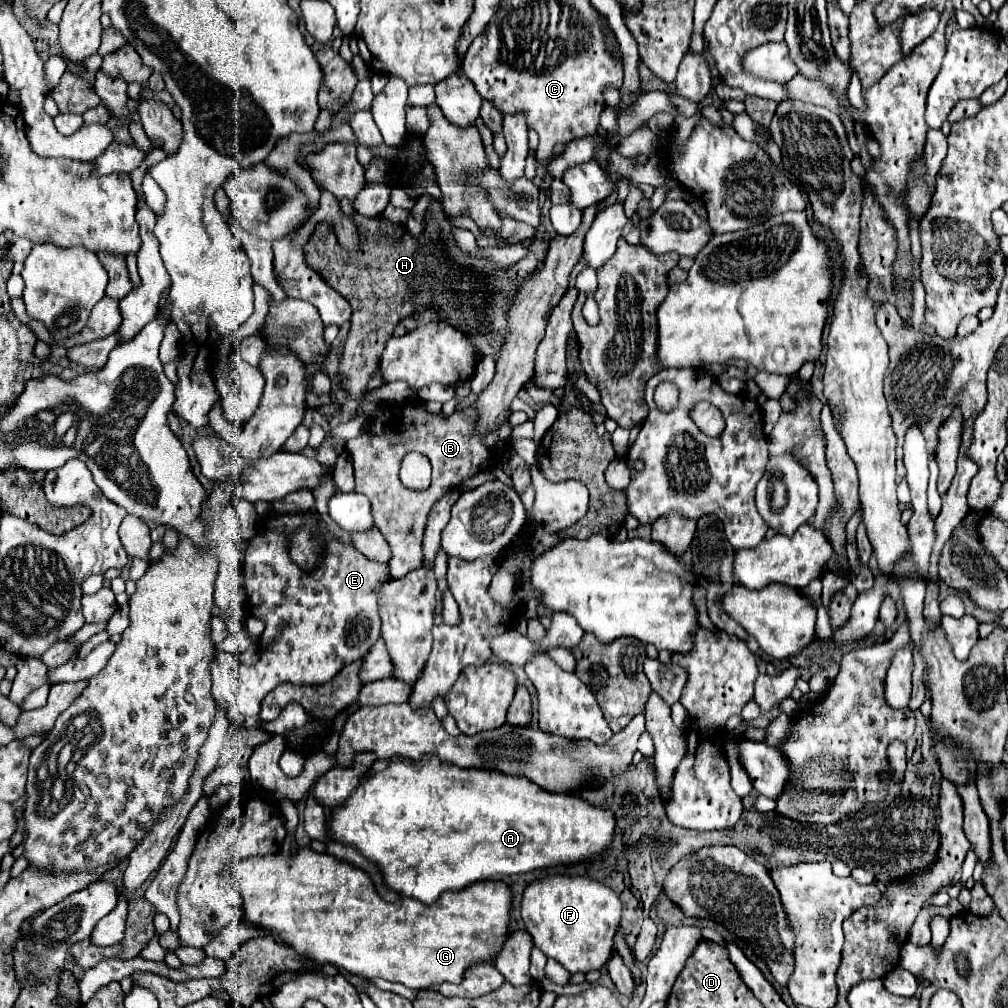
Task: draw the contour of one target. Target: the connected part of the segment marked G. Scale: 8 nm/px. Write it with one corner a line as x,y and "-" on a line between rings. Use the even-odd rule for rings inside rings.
305,847
299,849
295,857
271,855
267,859
245,859
229,867
237,879
237,889
243,897
243,911
249,923
257,923
267,929
279,941
295,949
297,955
307,955
319,963
331,963
363,979
381,977
385,981
403,983
409,989
431,989
441,983
461,983
469,967
479,963
495,961
497,953
509,937
511,921
511,889
503,881
477,883
461,895
441,895
433,907
417,903
417,899
407,901
385,901
369,875
347,863
339,861
329,853
315,853

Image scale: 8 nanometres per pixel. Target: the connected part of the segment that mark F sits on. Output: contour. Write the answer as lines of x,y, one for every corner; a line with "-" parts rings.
551,875
533,881
521,903
521,917
539,947
547,957
559,961
569,973
589,973
601,969
615,951
615,933
621,927
623,903
619,895
603,883
587,877

